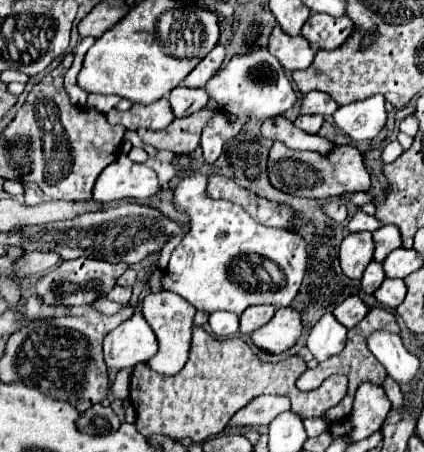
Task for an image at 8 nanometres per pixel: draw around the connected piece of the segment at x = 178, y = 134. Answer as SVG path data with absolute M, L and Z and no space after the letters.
M201 108L185 118L175 118L165 130L147 130L139 128L137 134L145 144L151 144L157 150L175 150L187 152L199 146L201 130L211 120L213 112L209 108Z

